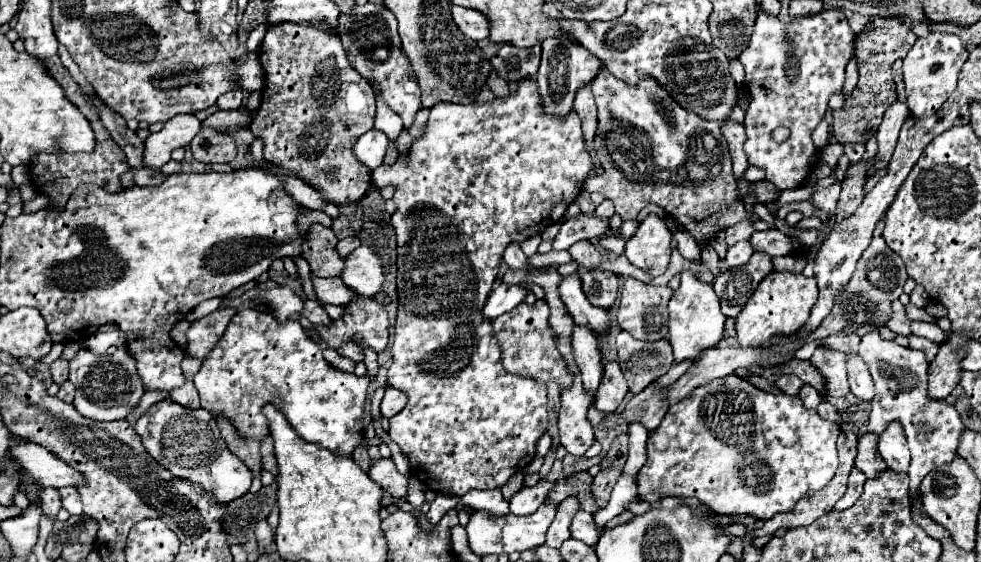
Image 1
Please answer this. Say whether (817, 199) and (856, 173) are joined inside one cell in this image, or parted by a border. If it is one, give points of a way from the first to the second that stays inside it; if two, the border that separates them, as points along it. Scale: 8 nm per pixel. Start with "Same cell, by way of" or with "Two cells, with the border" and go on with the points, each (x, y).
Two cells, with the border (833, 225), (833, 223), (835, 222), (836, 204), (838, 198), (840, 198), (841, 183)

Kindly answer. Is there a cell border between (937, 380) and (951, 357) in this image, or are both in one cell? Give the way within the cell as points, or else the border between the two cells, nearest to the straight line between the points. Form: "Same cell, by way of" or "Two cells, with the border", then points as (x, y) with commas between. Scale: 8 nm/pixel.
Same cell, by way of (943, 369)

